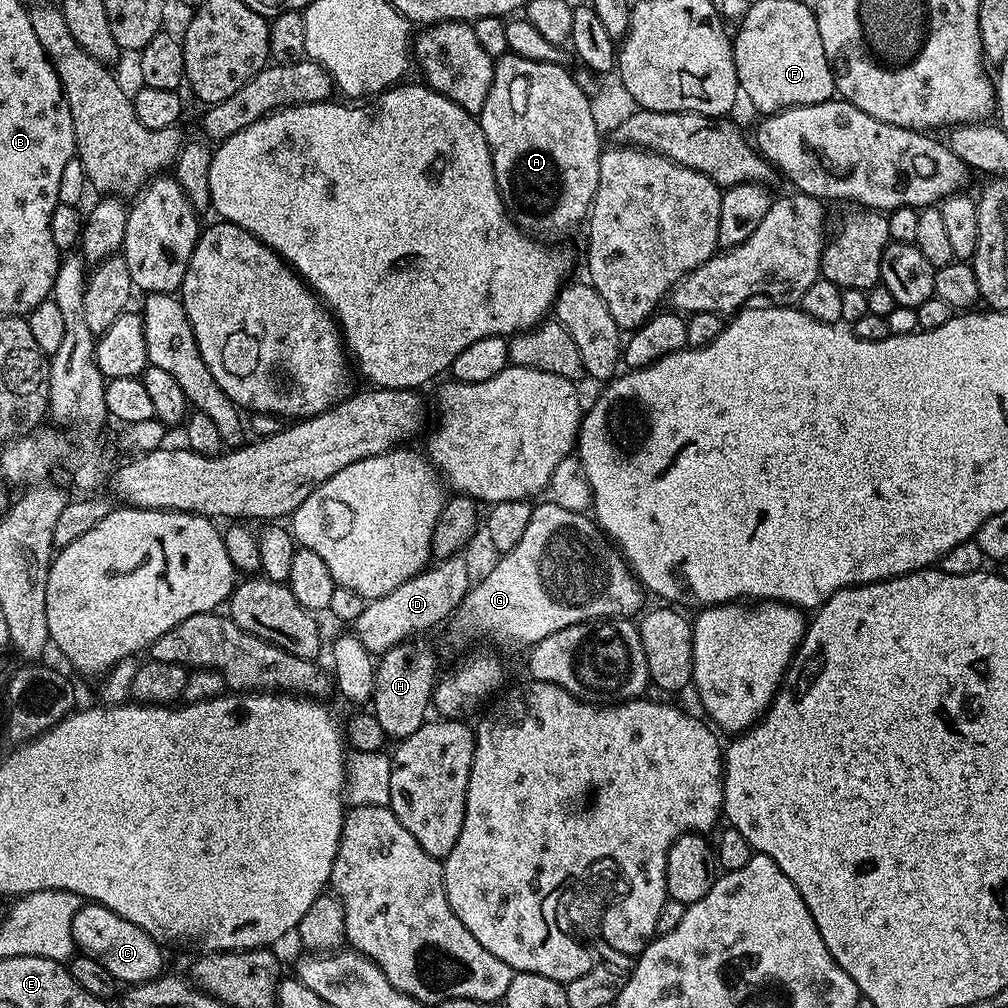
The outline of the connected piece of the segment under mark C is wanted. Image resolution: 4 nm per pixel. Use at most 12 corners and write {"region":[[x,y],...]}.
{"region":[[81,903],[72,942],[124,986],[156,980],[165,949],[101,904]]}

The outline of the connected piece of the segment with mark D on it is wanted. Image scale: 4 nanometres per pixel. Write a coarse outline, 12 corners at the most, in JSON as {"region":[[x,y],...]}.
{"region":[[457,554],[367,601],[354,635],[383,654],[449,619],[470,587]]}

